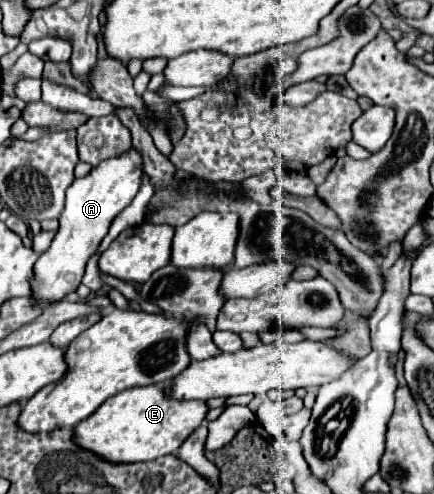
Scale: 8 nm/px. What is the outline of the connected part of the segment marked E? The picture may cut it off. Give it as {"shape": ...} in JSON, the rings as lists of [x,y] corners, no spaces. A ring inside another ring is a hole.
{"shape":[[[147,386],[147,388],[129,388],[129,392],[121,392],[117,396],[111,396],[105,400],[89,420],[83,420],[73,430],[73,442],[79,448],[85,448],[89,452],[97,452],[103,460],[109,460],[111,464],[135,464],[135,462],[151,462],[167,454],[175,454],[177,448],[183,444],[183,440],[205,422],[207,406],[201,400],[189,400],[189,402],[177,402],[165,394],[165,388],[159,386]]]}

